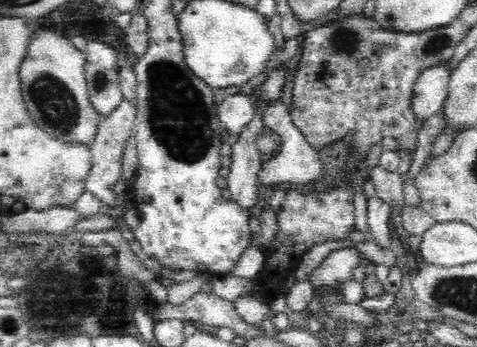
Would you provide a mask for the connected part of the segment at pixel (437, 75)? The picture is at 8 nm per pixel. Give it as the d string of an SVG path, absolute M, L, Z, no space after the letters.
M448 63L427 68L414 84L413 112L417 120L428 120L441 110L448 97L450 80Z

